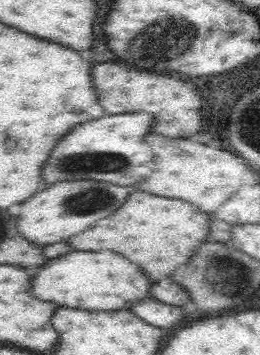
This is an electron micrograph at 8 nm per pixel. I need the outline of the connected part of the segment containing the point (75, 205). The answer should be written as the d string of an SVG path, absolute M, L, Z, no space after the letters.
M76 181L76 183L58 183L48 189L40 189L28 201L20 203L20 211L16 217L16 231L30 243L38 246L58 243L70 235L80 233L86 229L92 221L98 221L100 217L106 217L108 213L114 213L128 197L126 187L108 185L102 181Z

